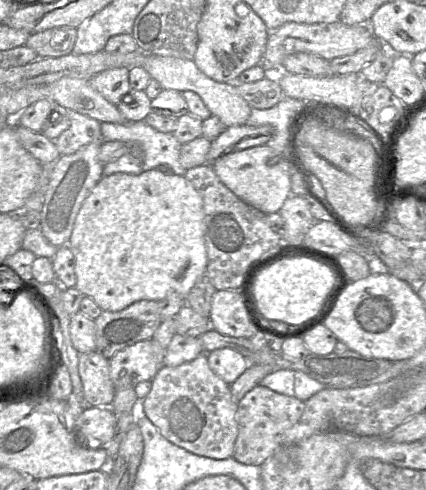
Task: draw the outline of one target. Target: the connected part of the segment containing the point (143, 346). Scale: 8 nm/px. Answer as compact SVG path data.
M151 338L118 351L109 359L110 377L115 388L134 388L141 381L152 381L163 366L165 350Z

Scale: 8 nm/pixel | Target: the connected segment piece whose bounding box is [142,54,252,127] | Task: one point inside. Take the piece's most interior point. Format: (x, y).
(223, 100)

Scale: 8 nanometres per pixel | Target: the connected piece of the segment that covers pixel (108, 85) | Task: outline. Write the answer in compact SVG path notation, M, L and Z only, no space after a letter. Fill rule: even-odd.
M125 67L102 71L93 76L89 82L95 90L114 105L117 105L131 89L129 69Z

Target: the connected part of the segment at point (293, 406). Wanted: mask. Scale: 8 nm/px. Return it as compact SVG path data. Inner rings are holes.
M262 385L252 388L238 402L234 459L246 465L261 466L280 447L280 433L298 423L304 409L305 402L295 396L280 394Z

